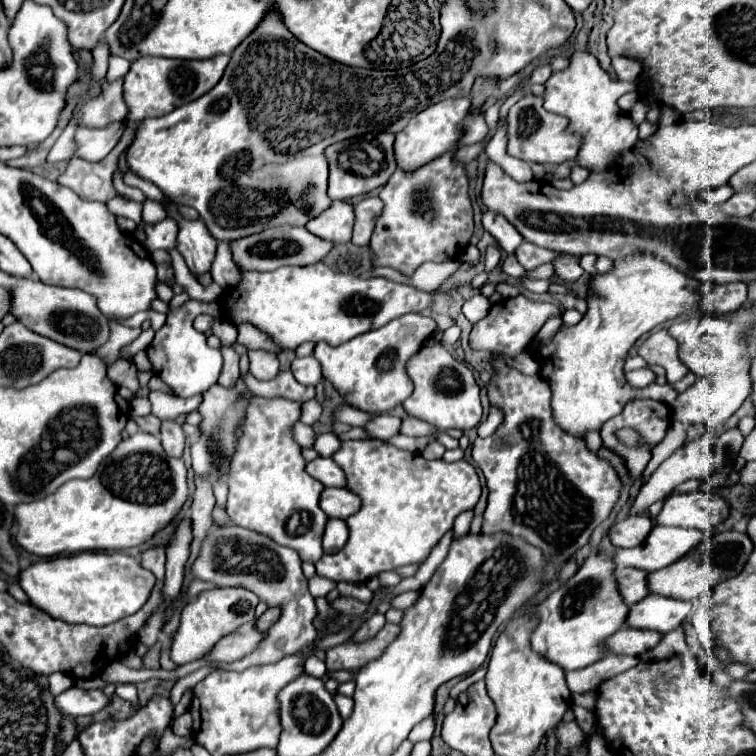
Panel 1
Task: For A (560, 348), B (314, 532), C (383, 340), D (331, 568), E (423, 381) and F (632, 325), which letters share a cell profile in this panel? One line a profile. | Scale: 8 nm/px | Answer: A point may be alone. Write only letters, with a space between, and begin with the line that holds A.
A F
B
C
D
E

